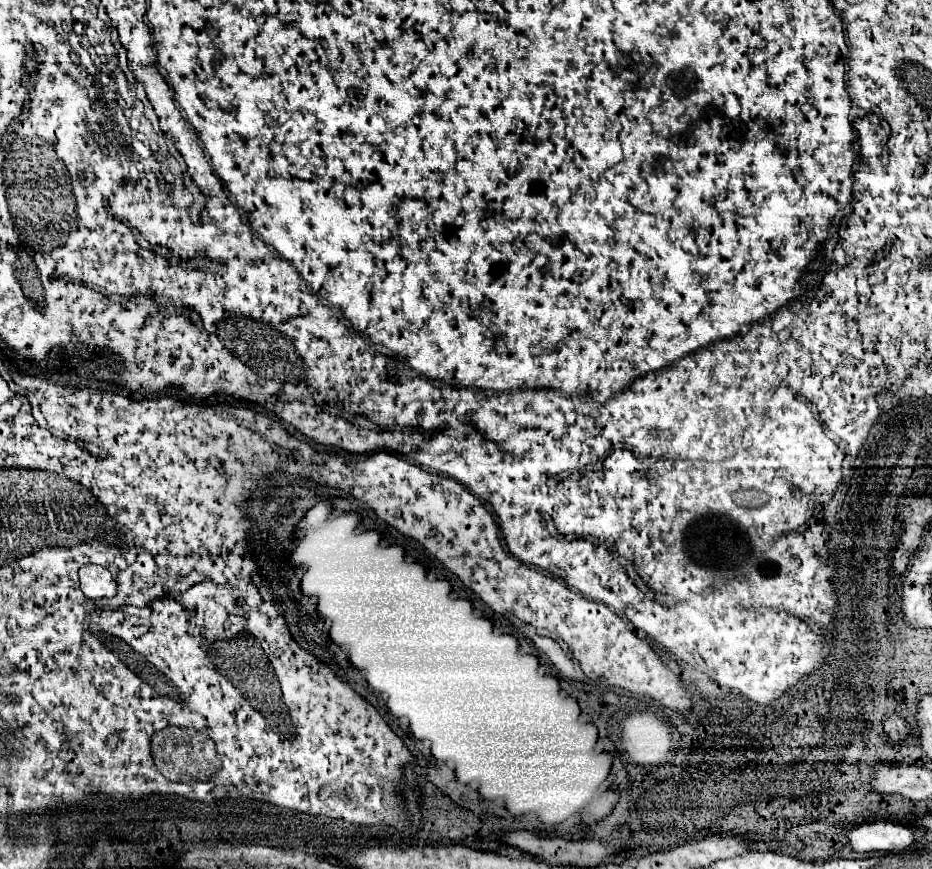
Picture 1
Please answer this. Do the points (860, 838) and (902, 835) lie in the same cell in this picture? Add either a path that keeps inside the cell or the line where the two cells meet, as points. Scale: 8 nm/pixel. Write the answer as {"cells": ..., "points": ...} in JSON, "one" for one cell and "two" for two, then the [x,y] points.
{"cells":"one","points":[[881,840]]}

